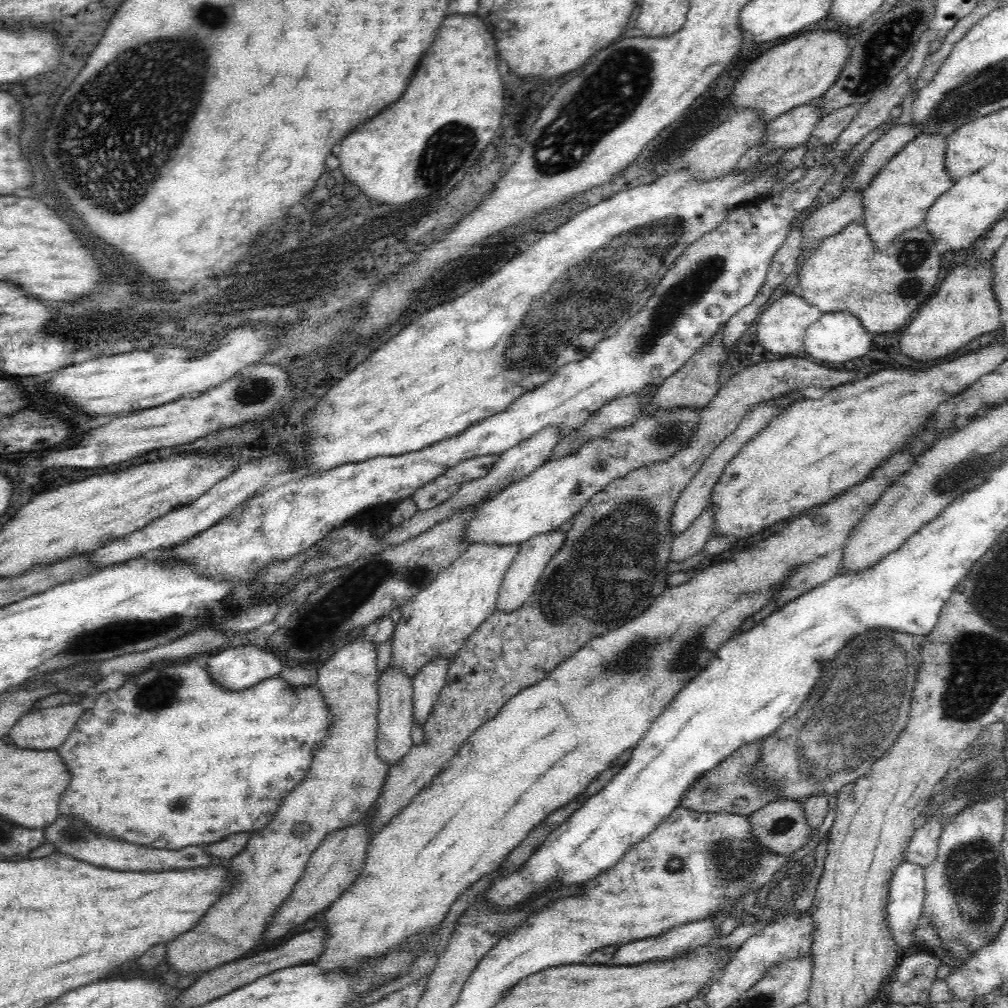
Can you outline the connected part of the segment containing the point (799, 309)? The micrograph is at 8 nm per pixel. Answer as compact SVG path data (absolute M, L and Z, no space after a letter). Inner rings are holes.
M789 293L783 298L773 302L767 309L764 309L757 318L753 335L756 336L758 344L764 350L774 352L774 354L797 355L802 351L804 344L805 330L822 316L820 309L808 304L799 295Z

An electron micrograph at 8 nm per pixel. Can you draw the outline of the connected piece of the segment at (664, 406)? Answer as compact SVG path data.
M724 325L720 326L719 330L716 330L715 334L712 334L708 345L702 346L698 352L692 354L691 358L688 358L687 362L678 372L668 376L659 386L653 401L642 410L641 414L652 414L654 410L670 410L674 406L695 406L696 408L704 408L719 391L721 385L718 382L719 370L721 362L726 360L728 346L725 346L723 342L723 332L725 331Z

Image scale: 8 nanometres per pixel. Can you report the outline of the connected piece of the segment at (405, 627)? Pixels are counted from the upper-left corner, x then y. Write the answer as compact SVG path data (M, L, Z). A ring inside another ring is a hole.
M474 542L466 545L448 568L440 570L434 580L428 582L426 589L404 602L398 626L393 631L392 666L400 667L408 677L414 678L436 657L455 659L468 638L495 611L500 584L519 550L518 544Z

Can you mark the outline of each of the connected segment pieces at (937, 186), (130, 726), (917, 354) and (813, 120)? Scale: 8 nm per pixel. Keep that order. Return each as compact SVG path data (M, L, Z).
M924 134L918 135L912 142L907 142L904 150L901 150L893 156L892 159L876 174L876 177L870 182L870 185L864 189L864 226L868 230L874 246L878 250L886 250L892 240L904 230L910 228L921 228L928 210L933 202L949 190L954 184L954 179L946 171L946 150L947 137L943 134Z
M194 660L186 664L164 666L160 670L154 671L154 668L152 670L148 668L134 679L126 680L122 686L97 696L94 700L96 703L94 708L84 711L75 729L57 748L61 760L66 762L68 772L72 772L72 782L68 790L62 794L58 806L60 814L74 814L84 822L88 822L92 828L100 830L100 834L104 836L116 836L132 844L150 846L150 848L152 846L168 848L168 850L178 850L194 844L200 846L214 844L228 834L264 828L264 822L268 822L270 812L274 814L276 806L280 806L280 802L288 796L288 790L292 790L292 786L296 786L300 778L304 778L304 770L308 770L308 762L312 762L312 746L316 746L316 742L320 740L324 742L327 739L327 732L331 727L331 714L324 697L320 694L320 689L314 684L314 686L296 686L292 690L293 684L277 675L261 680L248 688L242 688L243 690L230 691L211 679L207 671L208 664L204 668Z
M992 254L990 260L979 260L972 255L963 256L957 261L950 274L937 288L936 296L924 308L919 308L920 312L902 334L900 348L906 356L912 356L920 362L938 360L956 352L981 334L992 332L1001 326L1001 310L995 299L992 281L994 255Z
M815 101L796 106L767 124L764 138L766 144L773 149L785 148L790 151L806 143L811 132L825 116Z

